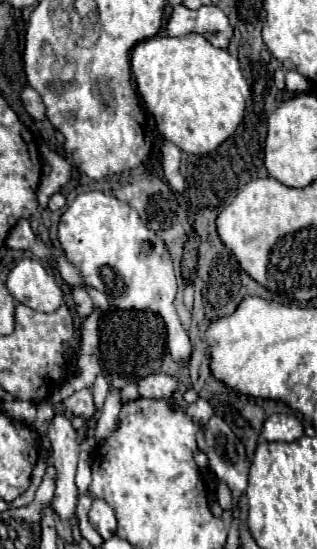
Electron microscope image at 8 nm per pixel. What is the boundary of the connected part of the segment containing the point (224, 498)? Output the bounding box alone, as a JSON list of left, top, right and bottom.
[216,479,233,511]

